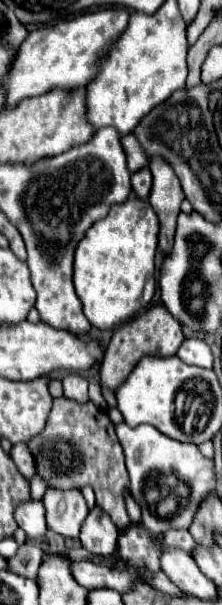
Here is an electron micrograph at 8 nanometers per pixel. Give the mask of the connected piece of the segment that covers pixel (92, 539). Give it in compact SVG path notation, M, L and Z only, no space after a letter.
M99 507L91 509L89 517L81 525L79 539L81 539L83 547L89 553L101 551L101 553L93 553L93 555L109 557L117 549L117 537L119 537L119 529L111 521L111 517L103 509L99 509Z

